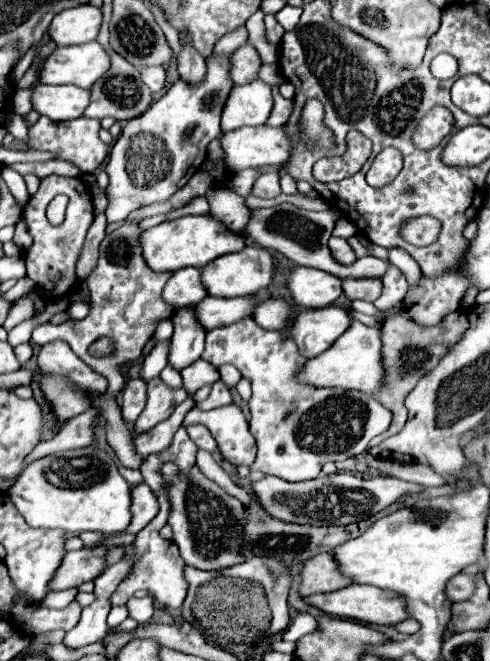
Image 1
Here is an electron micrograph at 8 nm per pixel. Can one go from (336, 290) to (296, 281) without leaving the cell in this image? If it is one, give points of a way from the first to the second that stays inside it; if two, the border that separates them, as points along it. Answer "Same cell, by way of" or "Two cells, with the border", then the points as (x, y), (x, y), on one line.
Same cell, by way of (326, 289)

